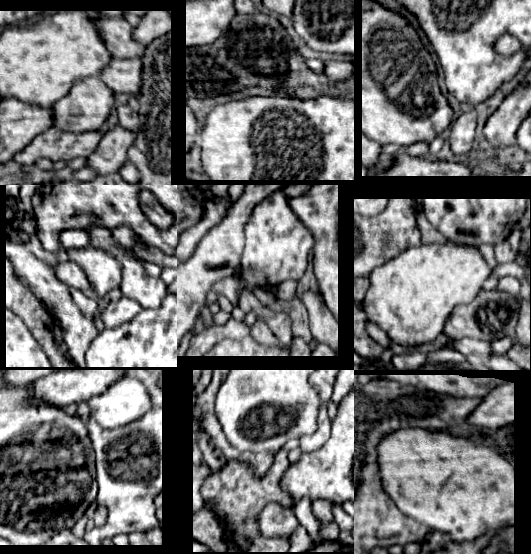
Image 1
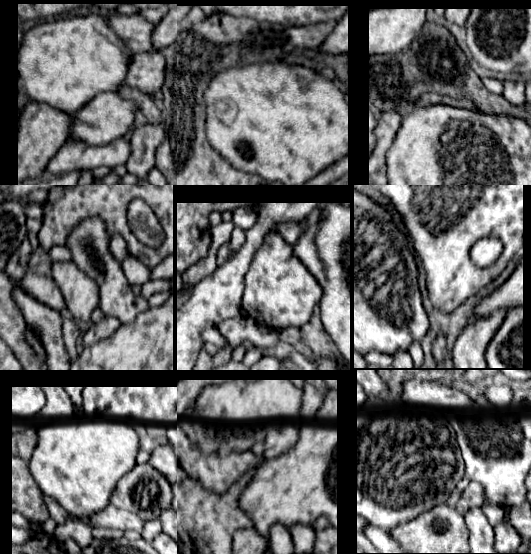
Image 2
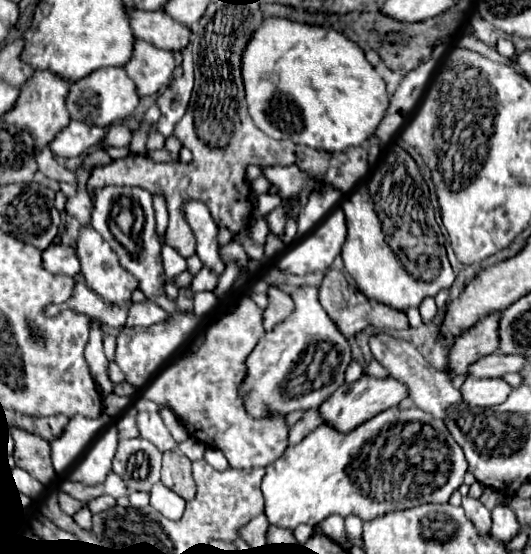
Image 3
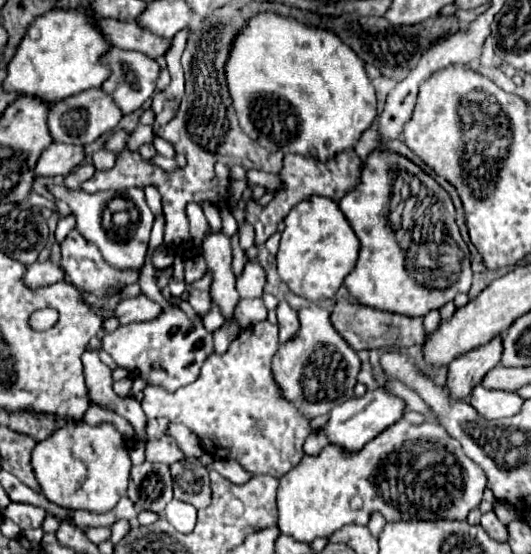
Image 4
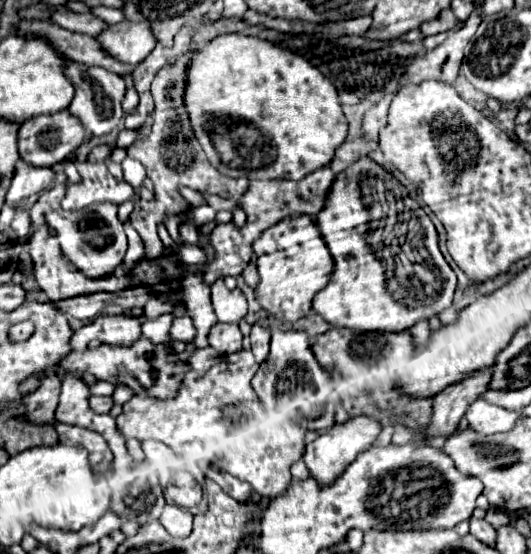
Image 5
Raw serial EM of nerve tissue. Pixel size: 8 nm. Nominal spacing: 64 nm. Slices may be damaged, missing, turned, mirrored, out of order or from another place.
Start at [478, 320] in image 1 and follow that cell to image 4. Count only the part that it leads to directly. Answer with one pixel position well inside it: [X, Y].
[151, 485]

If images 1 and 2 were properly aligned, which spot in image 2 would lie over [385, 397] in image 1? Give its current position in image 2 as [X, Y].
[222, 39]

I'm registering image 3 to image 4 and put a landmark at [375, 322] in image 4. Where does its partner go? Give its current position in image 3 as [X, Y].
[370, 303]

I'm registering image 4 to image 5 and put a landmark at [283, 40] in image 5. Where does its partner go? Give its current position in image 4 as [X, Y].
[313, 13]

